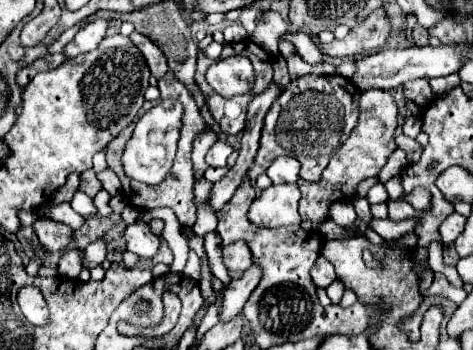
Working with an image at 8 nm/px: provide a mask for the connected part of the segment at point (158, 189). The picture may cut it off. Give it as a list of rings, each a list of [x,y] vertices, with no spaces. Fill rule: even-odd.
[[[172,70],[166,72],[164,78],[158,80],[157,87],[161,92],[161,101],[176,99],[182,104],[182,108],[184,108],[184,116],[182,116],[182,132],[180,132],[180,140],[178,140],[178,152],[176,152],[174,166],[172,166],[170,174],[168,174],[168,176],[164,178],[164,182],[160,182],[158,186],[148,186],[148,184],[140,184],[140,182],[128,178],[128,176],[124,174],[124,168],[122,168],[122,162],[120,162],[122,150],[124,150],[124,146],[126,146],[126,140],[132,136],[134,126],[137,122],[136,120],[141,118],[150,108],[155,106],[157,101],[145,101],[140,108],[136,119],[130,124],[130,126],[128,126],[124,132],[120,132],[120,134],[118,134],[118,136],[106,146],[106,162],[108,162],[108,168],[114,170],[116,176],[122,180],[122,192],[124,192],[124,196],[130,200],[132,206],[136,206],[136,208],[144,208],[144,210],[148,210],[148,208],[162,208],[162,206],[172,208],[174,214],[176,214],[176,218],[178,218],[178,222],[180,222],[182,226],[186,226],[186,228],[192,228],[194,222],[196,222],[196,204],[194,204],[194,182],[196,182],[196,178],[194,178],[194,170],[192,170],[190,152],[192,152],[192,142],[194,142],[194,138],[198,136],[200,130],[206,128],[206,122],[204,122],[202,116],[200,116],[200,110],[198,110],[198,106],[196,106],[196,102],[194,102],[194,96],[192,96],[190,90],[188,90],[188,88],[186,88],[186,86],[174,76]]]

